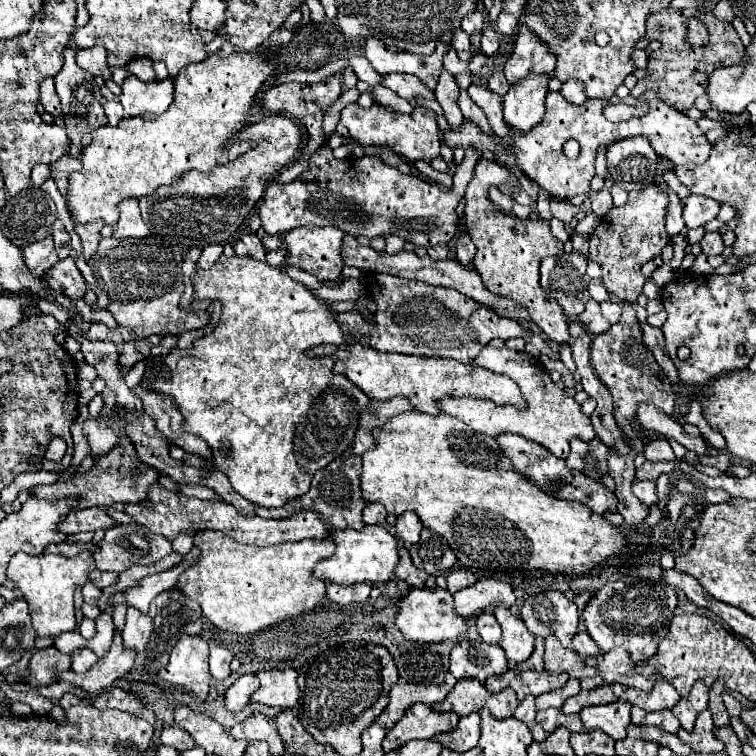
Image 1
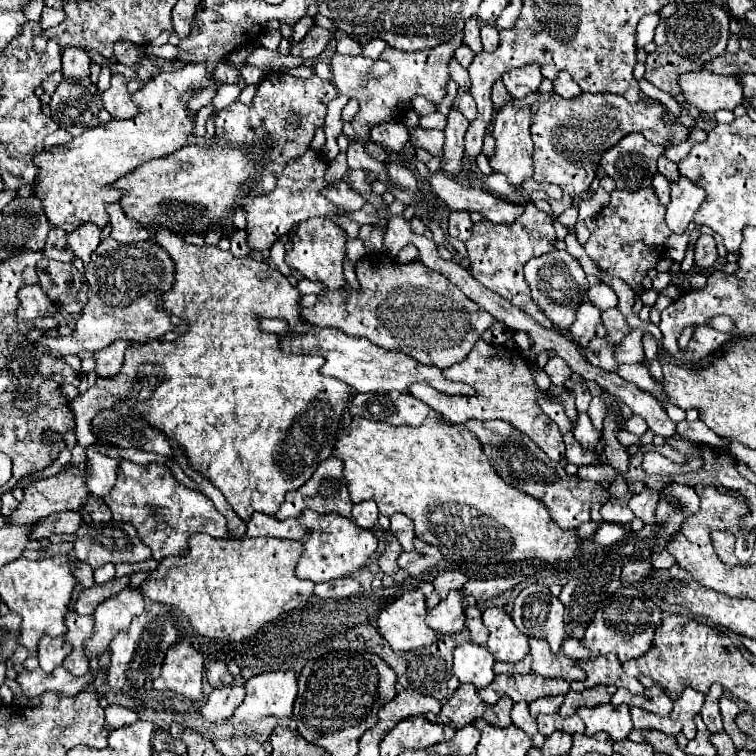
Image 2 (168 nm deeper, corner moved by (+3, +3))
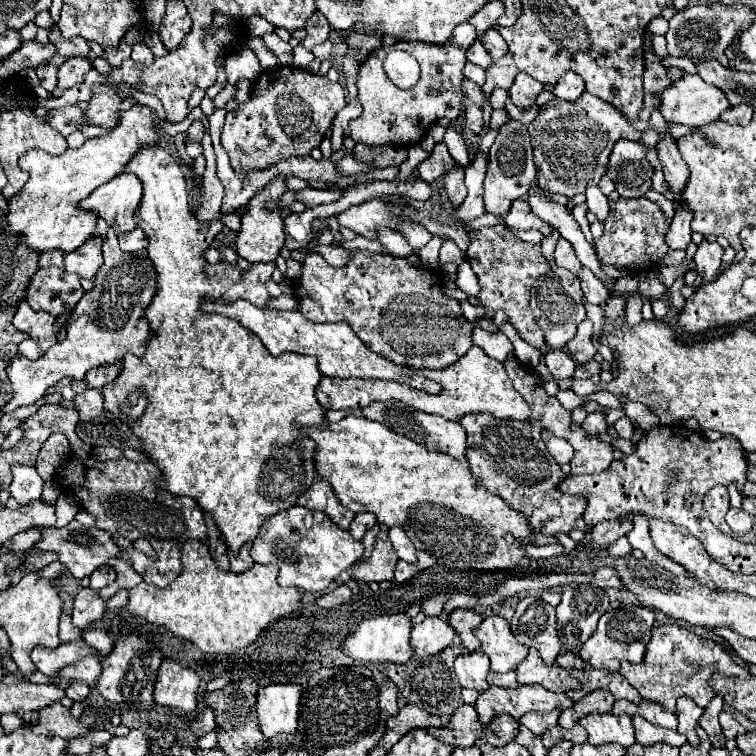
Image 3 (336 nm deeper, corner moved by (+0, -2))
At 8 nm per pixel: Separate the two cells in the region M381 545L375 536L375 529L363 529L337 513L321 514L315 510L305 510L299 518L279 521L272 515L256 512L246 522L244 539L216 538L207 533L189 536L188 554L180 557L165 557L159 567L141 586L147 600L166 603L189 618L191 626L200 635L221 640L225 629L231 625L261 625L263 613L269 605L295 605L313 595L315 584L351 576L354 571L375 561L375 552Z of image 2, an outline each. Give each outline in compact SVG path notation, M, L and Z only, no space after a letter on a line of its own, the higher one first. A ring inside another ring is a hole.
M305 510L299 518L279 521L272 515L256 512L246 522L246 537L276 537L293 539L304 543L303 553L297 563L295 575L298 579L309 580L313 584L328 582L351 576L354 571L375 561L375 552L381 545L375 536L375 529L363 529L337 513L321 514L315 510Z
M194 533L189 536L188 554L180 557L165 557L159 567L144 581L141 586L147 600L166 603L189 618L191 626L200 635L210 639L221 640L225 629L231 625L261 625L263 613L269 605L295 605L313 595L315 584L309 580L298 579L295 575L297 563L303 553L304 543L293 539L276 537L245 537L244 539L216 538L207 533Z

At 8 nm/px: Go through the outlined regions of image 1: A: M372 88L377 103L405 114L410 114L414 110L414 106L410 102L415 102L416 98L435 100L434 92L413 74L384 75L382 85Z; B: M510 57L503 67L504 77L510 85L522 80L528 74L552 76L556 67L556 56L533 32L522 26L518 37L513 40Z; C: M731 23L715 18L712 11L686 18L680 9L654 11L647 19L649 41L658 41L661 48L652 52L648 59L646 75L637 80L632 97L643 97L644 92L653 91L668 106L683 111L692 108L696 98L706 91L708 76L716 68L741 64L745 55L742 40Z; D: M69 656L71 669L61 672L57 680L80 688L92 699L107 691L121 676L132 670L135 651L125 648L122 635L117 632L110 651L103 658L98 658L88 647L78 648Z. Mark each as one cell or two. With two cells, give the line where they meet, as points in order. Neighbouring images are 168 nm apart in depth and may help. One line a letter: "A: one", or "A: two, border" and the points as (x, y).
A: two, border (382, 85), (385, 85), (409, 102)
B: one
C: two, border (689, 18), (685, 39), (695, 47), (704, 46), (708, 42), (706, 25), (696, 18)
D: two, border (99, 658), (85, 671), (76, 672), (71, 668)

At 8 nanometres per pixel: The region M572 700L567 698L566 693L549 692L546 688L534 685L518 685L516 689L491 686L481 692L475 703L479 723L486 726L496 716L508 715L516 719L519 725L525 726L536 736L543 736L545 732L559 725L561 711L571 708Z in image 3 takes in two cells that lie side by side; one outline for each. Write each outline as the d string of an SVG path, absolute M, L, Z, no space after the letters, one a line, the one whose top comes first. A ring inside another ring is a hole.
M538 684L518 685L516 689L489 685L487 690L479 694L475 703L475 710L478 714L479 723L486 726L496 716L508 715L518 721L527 712L546 713L555 710L555 708L563 711L571 708L572 705L573 702L570 698L567 698L566 693L549 692L546 688Z
M558 708L546 713L527 712L517 722L519 722L519 725L531 730L536 736L541 737L545 732L559 725L560 714L561 711Z

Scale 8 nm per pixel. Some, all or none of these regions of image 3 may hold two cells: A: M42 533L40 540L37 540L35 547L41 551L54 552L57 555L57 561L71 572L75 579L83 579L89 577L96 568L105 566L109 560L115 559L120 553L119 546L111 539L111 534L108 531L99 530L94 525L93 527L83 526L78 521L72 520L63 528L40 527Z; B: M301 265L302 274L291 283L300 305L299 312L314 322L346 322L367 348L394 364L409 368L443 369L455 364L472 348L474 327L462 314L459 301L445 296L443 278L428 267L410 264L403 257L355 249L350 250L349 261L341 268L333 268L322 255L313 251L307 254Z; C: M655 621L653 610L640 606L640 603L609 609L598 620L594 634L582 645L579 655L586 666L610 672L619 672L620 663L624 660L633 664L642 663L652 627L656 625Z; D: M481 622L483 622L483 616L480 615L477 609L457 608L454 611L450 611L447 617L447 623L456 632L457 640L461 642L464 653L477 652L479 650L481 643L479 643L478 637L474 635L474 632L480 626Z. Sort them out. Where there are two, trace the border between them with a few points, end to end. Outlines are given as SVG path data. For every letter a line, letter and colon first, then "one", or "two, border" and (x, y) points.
A: one
B: one
C: one
D: one

